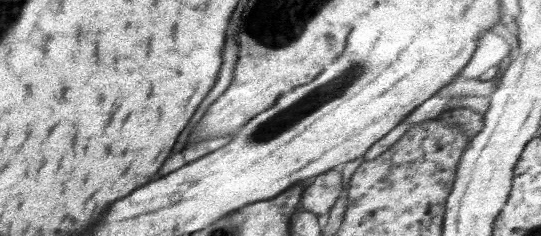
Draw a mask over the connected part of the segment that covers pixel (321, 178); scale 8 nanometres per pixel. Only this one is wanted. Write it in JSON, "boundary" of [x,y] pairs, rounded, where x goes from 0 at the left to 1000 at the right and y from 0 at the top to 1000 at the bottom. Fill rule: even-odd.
{"boundary":[[[612,712],[579,754],[567,797],[560,805],[555,881],[577,907],[608,903],[616,864],[623,856],[634,801],[632,729],[628,712]]]}

